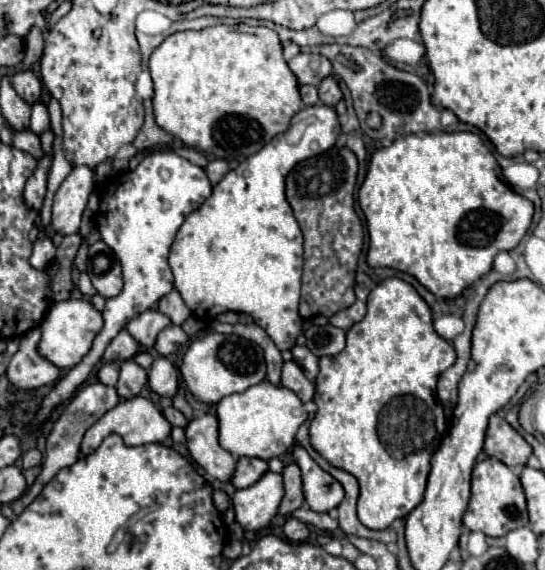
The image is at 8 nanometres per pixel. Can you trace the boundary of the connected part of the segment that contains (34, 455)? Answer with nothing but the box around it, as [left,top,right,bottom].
[22,449,42,469]

